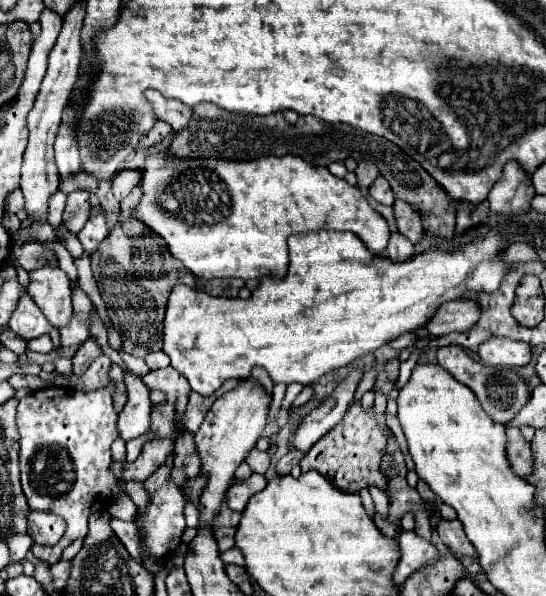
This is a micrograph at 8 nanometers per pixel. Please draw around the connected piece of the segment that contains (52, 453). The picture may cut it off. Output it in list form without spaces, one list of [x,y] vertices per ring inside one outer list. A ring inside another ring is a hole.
[[[116,382],[92,392],[52,386],[28,394],[18,404],[16,426],[20,434],[20,480],[28,506],[38,512],[52,512],[66,520],[66,532],[56,546],[34,543],[31,551],[38,559],[53,565],[61,559],[62,550],[76,538],[86,536],[88,516],[104,512],[110,502],[110,490],[116,478],[110,474],[110,444],[118,438],[114,408]]]

